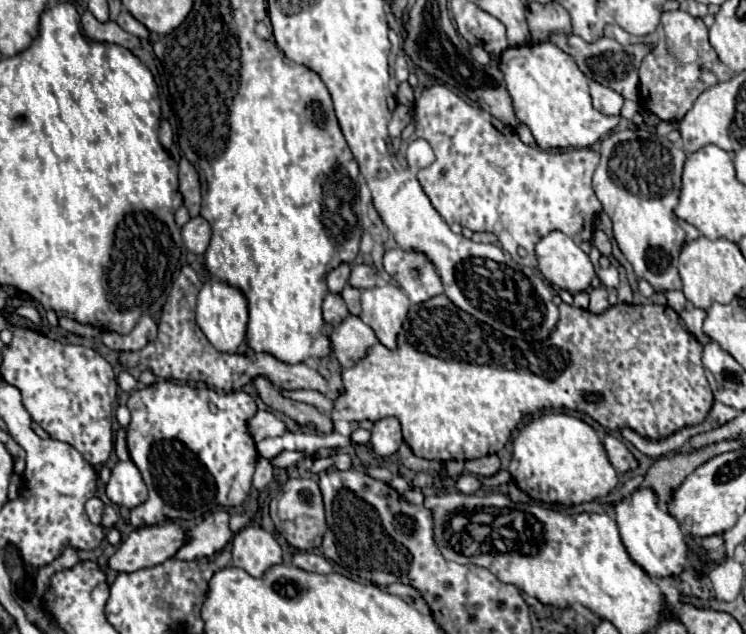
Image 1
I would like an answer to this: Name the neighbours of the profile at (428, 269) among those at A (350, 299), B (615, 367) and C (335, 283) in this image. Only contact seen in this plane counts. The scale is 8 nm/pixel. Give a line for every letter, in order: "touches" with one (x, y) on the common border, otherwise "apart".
A: apart
B: touches (428, 299)
C: apart

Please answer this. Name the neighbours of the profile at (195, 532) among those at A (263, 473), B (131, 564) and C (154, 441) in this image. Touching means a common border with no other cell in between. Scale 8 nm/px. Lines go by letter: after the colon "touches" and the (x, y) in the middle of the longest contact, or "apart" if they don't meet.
A: apart
B: touches (182, 543)
C: touches (203, 517)

